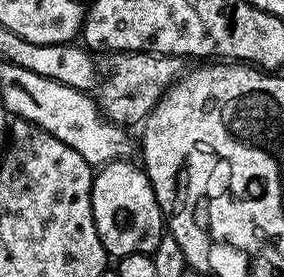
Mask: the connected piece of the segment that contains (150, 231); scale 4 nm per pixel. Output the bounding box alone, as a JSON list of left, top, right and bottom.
[91,157,163,257]

